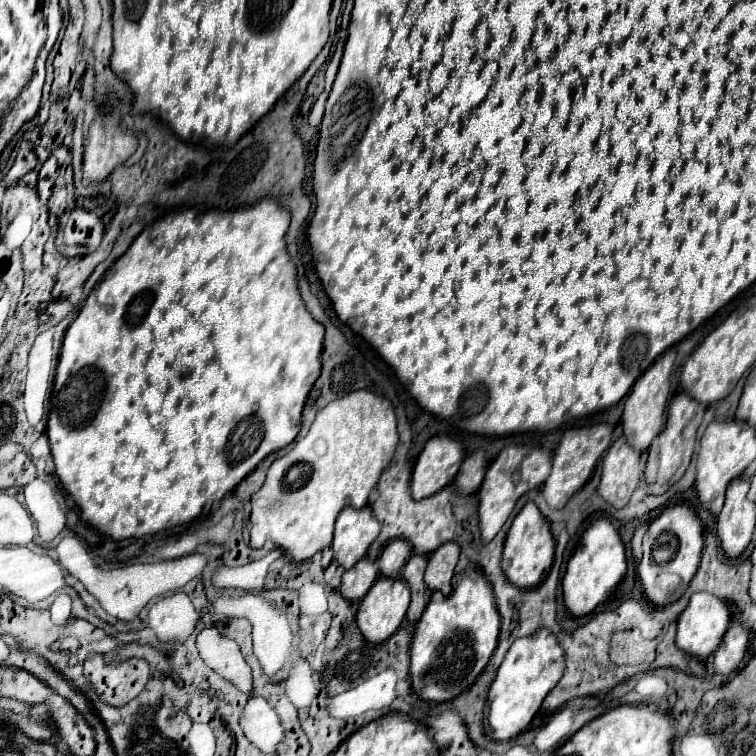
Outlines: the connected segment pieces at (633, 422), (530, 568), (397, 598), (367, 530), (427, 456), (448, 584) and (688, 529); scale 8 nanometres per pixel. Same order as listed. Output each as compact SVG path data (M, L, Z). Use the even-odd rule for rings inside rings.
M668 348L632 386L632 392L626 400L624 406L624 414L622 414L622 428L624 428L624 436L628 438L628 442L636 448L636 450L646 450L650 446L650 442L654 440L654 436L660 434L664 422L666 422L666 404L668 404L668 396L670 396L670 374L672 374L672 366L674 366L674 358L676 358L676 348Z
M528 500L522 506L522 510L516 514L516 518L508 530L506 544L504 544L502 570L514 586L534 588L546 578L546 574L552 566L552 560L554 560L554 536L550 532L550 522L542 516L542 512L536 508L536 504Z
M378 578L360 600L356 624L370 642L384 642L402 626L410 590L402 578Z
M344 506L336 518L334 530L334 560L344 568L354 566L374 542L380 532L380 522L374 518L372 506L364 506L364 510L354 510L352 506Z
M446 434L432 436L418 456L412 472L412 498L422 500L448 486L464 456L464 446L456 438Z
M446 542L434 554L428 556L424 580L430 590L440 590L442 594L448 594L452 590L452 574L458 556L460 556L460 546L456 542Z
M680 502L680 504L674 504L674 506L668 506L664 508L650 524L648 524L648 530L644 534L644 540L642 540L642 560L640 560L640 566L638 566L638 576L640 576L640 582L644 586L644 592L648 596L650 602L654 602L656 606L666 606L670 602L674 602L676 598L680 598L680 594L686 590L686 586L690 584L690 578L696 574L698 570L698 564L700 564L700 554L702 554L702 546L704 546L704 538L702 538L702 522L700 518L696 516L694 508L686 502ZM662 532L672 532L678 536L680 540L680 546L678 546L678 552L676 556L670 560L670 562L664 562L664 564L658 564L652 556L652 550L656 546L656 540Z

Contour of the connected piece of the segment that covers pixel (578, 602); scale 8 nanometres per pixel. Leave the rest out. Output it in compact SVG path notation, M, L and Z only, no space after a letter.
M594 518L588 528L582 532L580 544L572 558L568 560L566 574L562 578L562 592L566 608L574 616L590 614L600 602L604 602L616 584L624 578L626 572L626 556L624 544L616 532L616 528L606 518Z

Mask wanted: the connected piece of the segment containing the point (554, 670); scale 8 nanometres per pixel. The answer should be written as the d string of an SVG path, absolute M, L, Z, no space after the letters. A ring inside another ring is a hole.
M544 626L534 632L530 638L518 638L506 652L502 666L496 672L496 678L488 692L488 724L486 732L494 740L510 740L518 736L540 710L546 694L560 682L566 668L566 654L558 644L556 636L550 634Z

